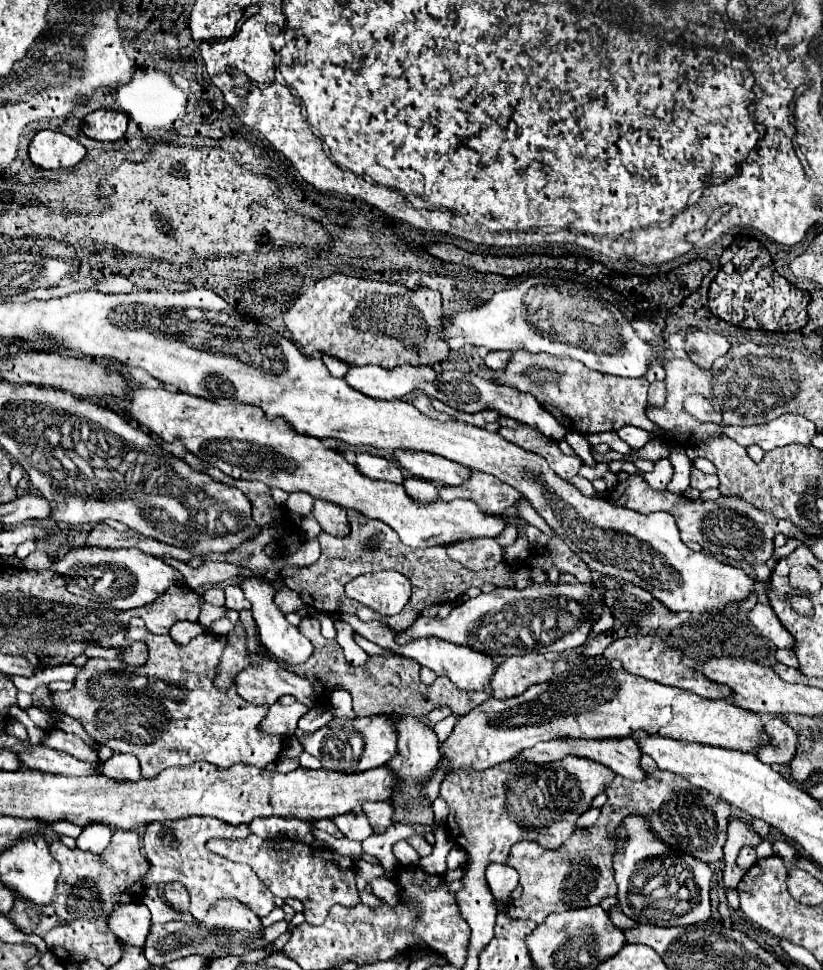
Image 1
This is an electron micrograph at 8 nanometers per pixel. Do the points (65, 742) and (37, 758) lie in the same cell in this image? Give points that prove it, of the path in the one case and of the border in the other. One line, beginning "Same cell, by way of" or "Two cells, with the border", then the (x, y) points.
Two cells, with the border (42, 745), (66, 752), (77, 760), (92, 762), (98, 759)

